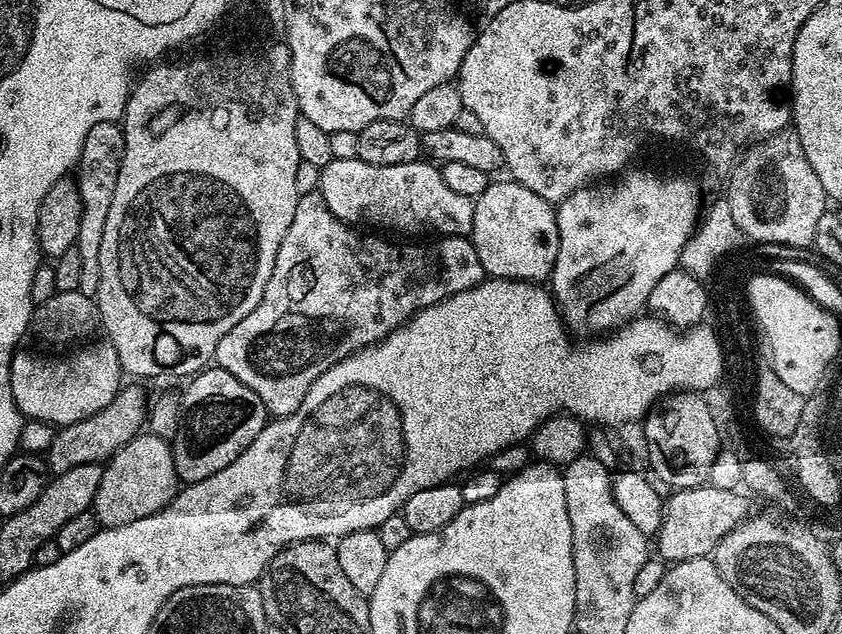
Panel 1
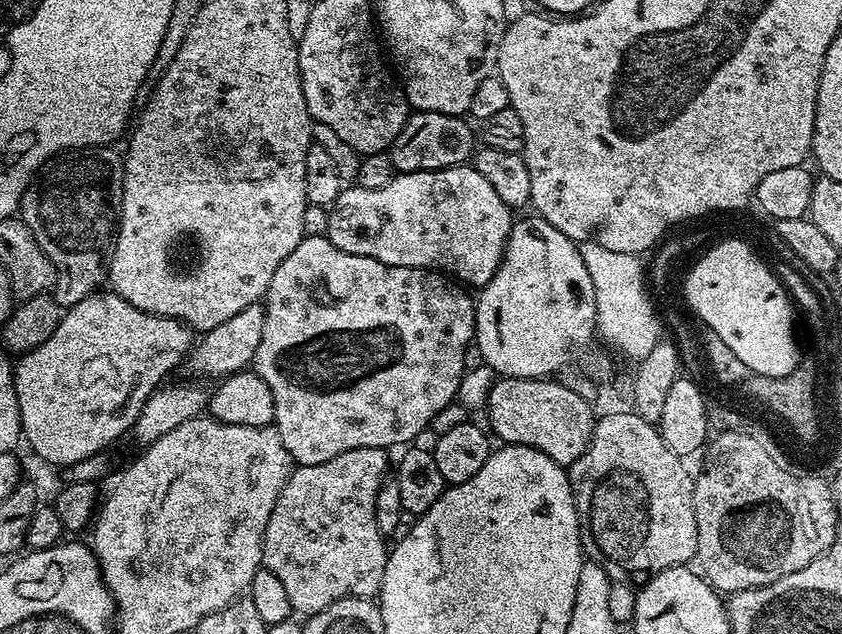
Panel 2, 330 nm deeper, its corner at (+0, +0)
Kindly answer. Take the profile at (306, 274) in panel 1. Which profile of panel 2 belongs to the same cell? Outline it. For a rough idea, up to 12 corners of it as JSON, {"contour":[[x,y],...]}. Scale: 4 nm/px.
{"contour":[[305,236],[251,367],[300,466],[407,445],[476,305]]}

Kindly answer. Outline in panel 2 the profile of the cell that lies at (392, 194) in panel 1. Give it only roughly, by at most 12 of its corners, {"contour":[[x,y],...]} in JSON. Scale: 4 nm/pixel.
{"contour":[[475,166],[344,186],[338,250],[483,288],[513,209]]}

